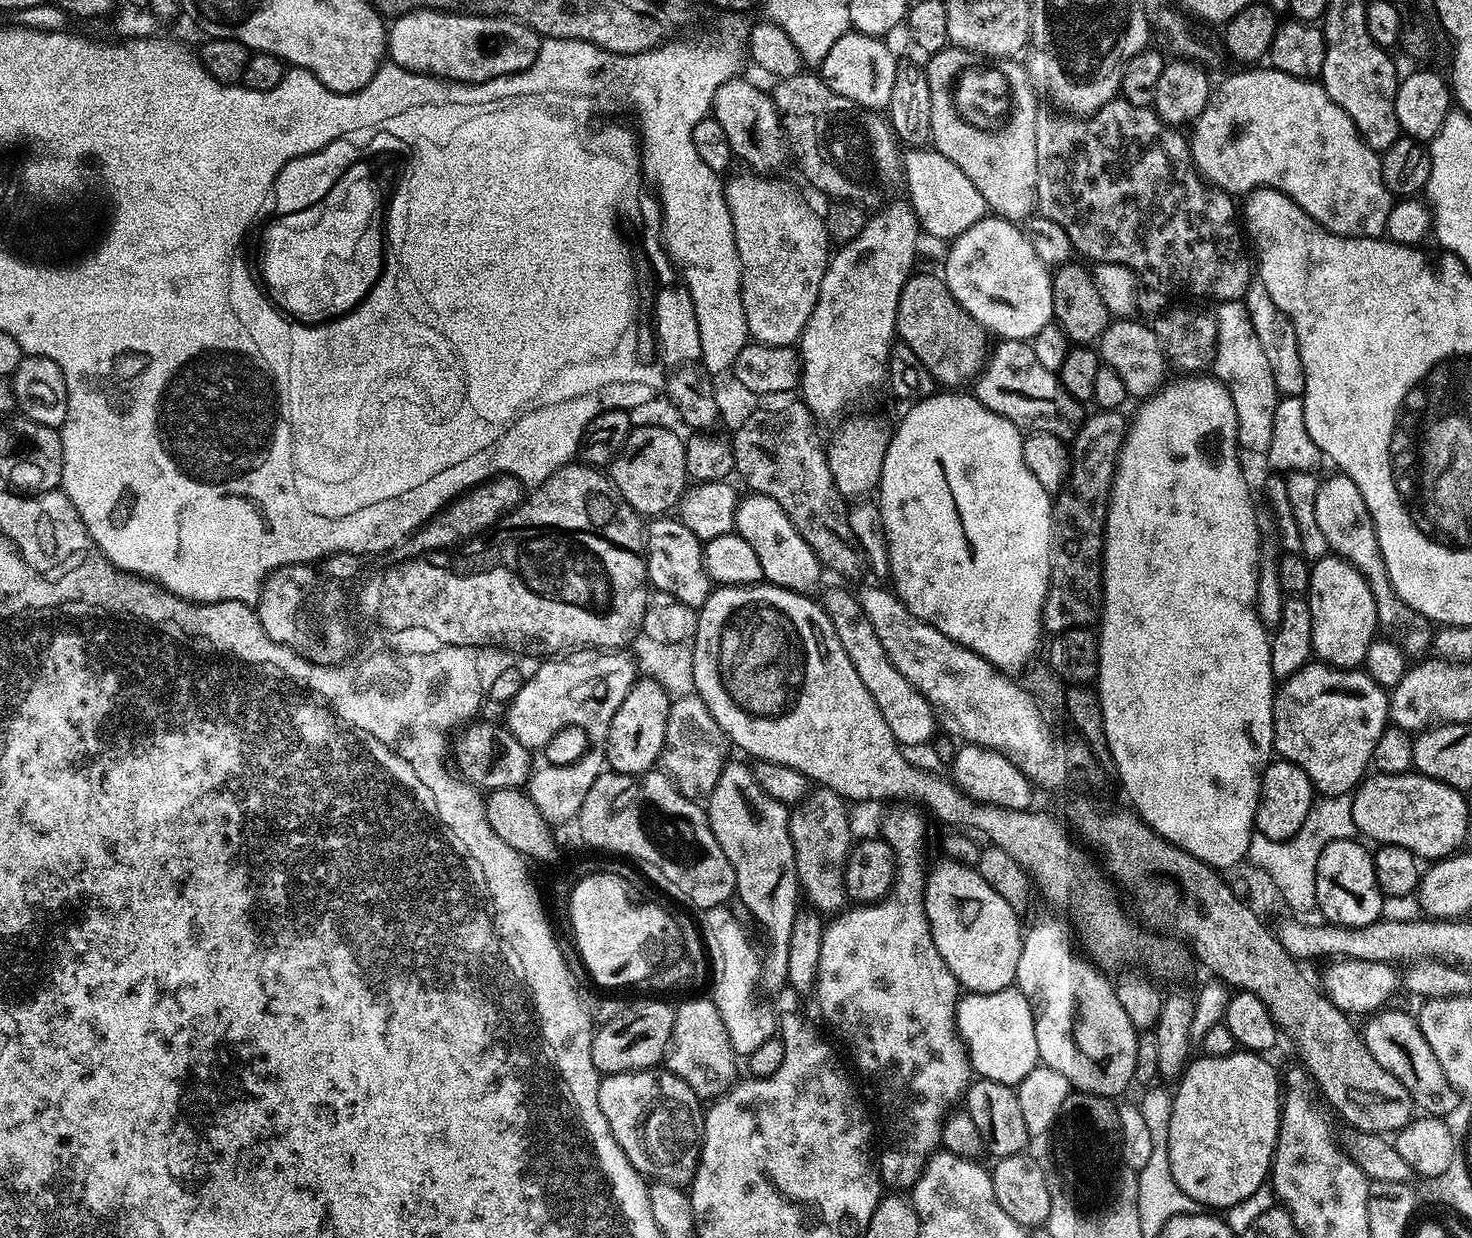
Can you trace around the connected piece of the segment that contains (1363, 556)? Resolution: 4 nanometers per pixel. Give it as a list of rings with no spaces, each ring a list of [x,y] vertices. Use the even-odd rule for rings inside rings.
[[[1335,475],[1326,478],[1324,476],[1317,486],[1314,513],[1318,520],[1318,527],[1325,535],[1329,549],[1335,555],[1350,561],[1366,578],[1366,582],[1374,594],[1377,621],[1383,627],[1385,624],[1392,631],[1391,639],[1399,644],[1409,657],[1419,657],[1429,651],[1434,635],[1433,625],[1425,616],[1418,614],[1410,606],[1406,606],[1406,602],[1402,602],[1402,598],[1398,598],[1398,594],[1390,582],[1390,574],[1386,570],[1382,550],[1378,546],[1370,510],[1362,498],[1358,486],[1354,486],[1354,482],[1346,475]],[[1419,652],[1424,653],[1419,654]]]

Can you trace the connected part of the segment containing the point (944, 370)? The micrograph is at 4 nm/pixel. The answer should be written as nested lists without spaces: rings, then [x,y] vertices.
[[[917,271],[909,276],[906,286],[900,295],[898,302],[898,314],[896,315],[896,336],[914,354],[918,354],[918,362],[930,370],[930,374],[936,379],[937,385],[945,389],[952,390],[957,386],[973,379],[979,373],[986,362],[986,353],[989,351],[990,344],[987,344],[986,333],[980,324],[974,322],[966,310],[952,297],[950,290],[945,286],[943,279],[939,275],[927,276],[926,273]]]

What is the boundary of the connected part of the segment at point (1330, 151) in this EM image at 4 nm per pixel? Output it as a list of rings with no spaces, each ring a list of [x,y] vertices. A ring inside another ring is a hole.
[[[1271,66],[1236,71],[1240,72],[1213,87],[1206,110],[1191,125],[1192,163],[1200,176],[1209,185],[1229,194],[1247,194],[1255,188],[1278,190],[1335,236],[1383,237],[1394,197],[1382,178],[1381,157],[1366,146],[1350,114],[1326,94],[1323,83],[1294,78]]]

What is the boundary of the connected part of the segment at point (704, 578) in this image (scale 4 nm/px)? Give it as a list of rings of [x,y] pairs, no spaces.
[[[652,518],[646,524],[648,583],[687,608],[700,609],[714,585],[704,569],[702,541],[678,518]]]

